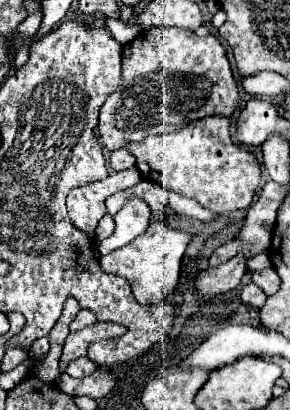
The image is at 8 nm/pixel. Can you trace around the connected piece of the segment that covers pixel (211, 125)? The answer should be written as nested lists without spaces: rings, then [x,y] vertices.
[[[205,117],[167,135],[149,135],[139,143],[129,141],[125,149],[135,155],[137,169],[143,177],[151,171],[159,171],[173,191],[221,215],[249,207],[261,175],[253,153],[231,141],[229,127],[231,123],[227,117]]]

